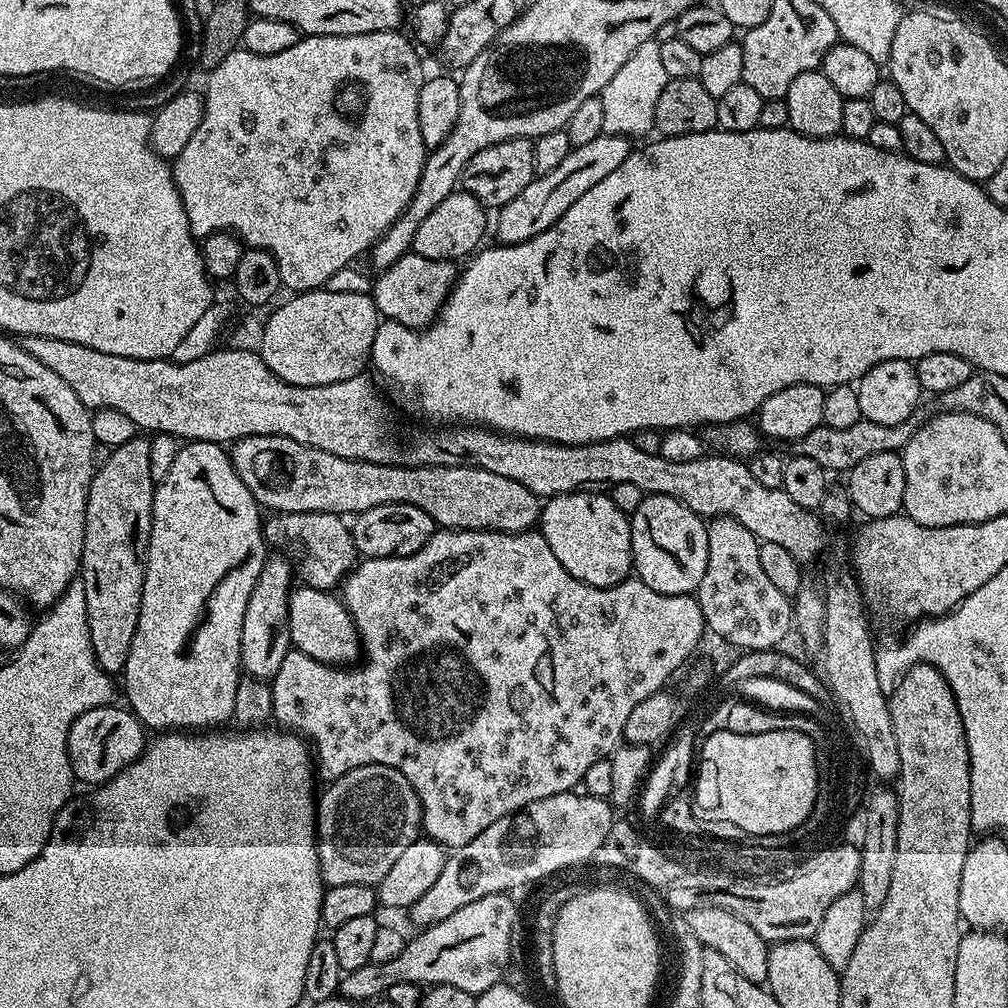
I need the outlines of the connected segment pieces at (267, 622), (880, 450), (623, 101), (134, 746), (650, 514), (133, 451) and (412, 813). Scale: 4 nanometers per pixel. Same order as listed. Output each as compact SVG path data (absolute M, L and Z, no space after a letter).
M269 555L262 566L262 574L258 574L258 582L250 594L250 602L246 602L246 618L242 622L242 642L240 643L240 666L251 679L271 681L278 674L278 666L282 666L282 658L290 651L288 638L288 599L292 597L294 587L294 568L280 556Z
M918 410L906 418L906 422L898 422L898 426L882 426L882 422L870 422L869 420L859 420L854 422L854 426L846 426L843 430L834 430L830 426L821 424L820 427L810 430L801 440L795 441L794 452L797 456L814 458L818 466L822 466L829 473L846 474L862 458L870 458L870 454L890 454L891 452L903 453L906 442L914 438L914 434L924 425L926 416L923 411Z
M653 39L638 46L634 54L626 60L625 65L618 70L610 82L603 88L600 101L605 107L603 130L605 135L627 136L637 138L655 127L653 122L654 107L658 96L668 84L669 78L663 68L660 45Z
M105 706L86 710L70 726L68 757L73 777L87 786L105 784L144 753L146 729L127 707Z
M645 495L642 506L630 513L632 526L632 567L635 575L650 590L658 590L658 594L667 596L686 596L695 593L702 582L702 574L706 574L706 558L708 557L708 525L698 514L694 514L682 502L669 496Z
M140 434L112 449L106 464L92 473L86 498L86 530L78 576L86 590L90 646L94 646L94 658L98 658L100 669L109 674L123 673L126 658L130 658L134 630L138 630L155 493L150 478L150 446Z
M381 764L358 766L327 785L316 805L316 849L327 887L360 883L375 886L406 846L421 839L418 794L398 770Z

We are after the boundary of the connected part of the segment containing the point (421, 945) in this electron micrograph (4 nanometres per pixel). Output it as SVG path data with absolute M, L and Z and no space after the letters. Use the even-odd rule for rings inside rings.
M502 892L478 898L478 902L462 906L462 910L450 914L450 918L442 918L442 922L417 931L416 937L405 943L398 958L390 958L390 962L381 964L358 966L358 970L345 972L340 980L339 995L372 1002L383 997L390 986L398 986L398 982L421 986L445 984L466 990L475 997L490 990L505 979L504 971L512 956L512 927L516 924L516 904L512 898Z

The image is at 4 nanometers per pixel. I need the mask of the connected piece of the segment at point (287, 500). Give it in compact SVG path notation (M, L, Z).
M247 436L246 438L235 441L235 443L231 445L230 455L238 478L242 478L242 482L246 482L246 490L250 490L250 494L256 499L261 509L271 510L276 514L281 512L329 512L330 514L347 517L349 515L348 512L352 512L351 514L359 514L366 510L374 510L374 506L409 504L410 506L418 506L418 510L430 514L433 525L439 526L440 528L486 530L487 532L526 532L535 529L540 523L541 497L534 495L530 490L526 490L526 486L521 486L519 482L513 482L511 478L502 478L502 474L490 474L490 470L478 470L474 466L406 464L403 462L375 464L374 462L366 462L365 460L347 460L346 458L338 458L334 454L326 454L326 450L318 450L314 446L306 446L302 442L294 442L290 438L282 438L281 436Z

